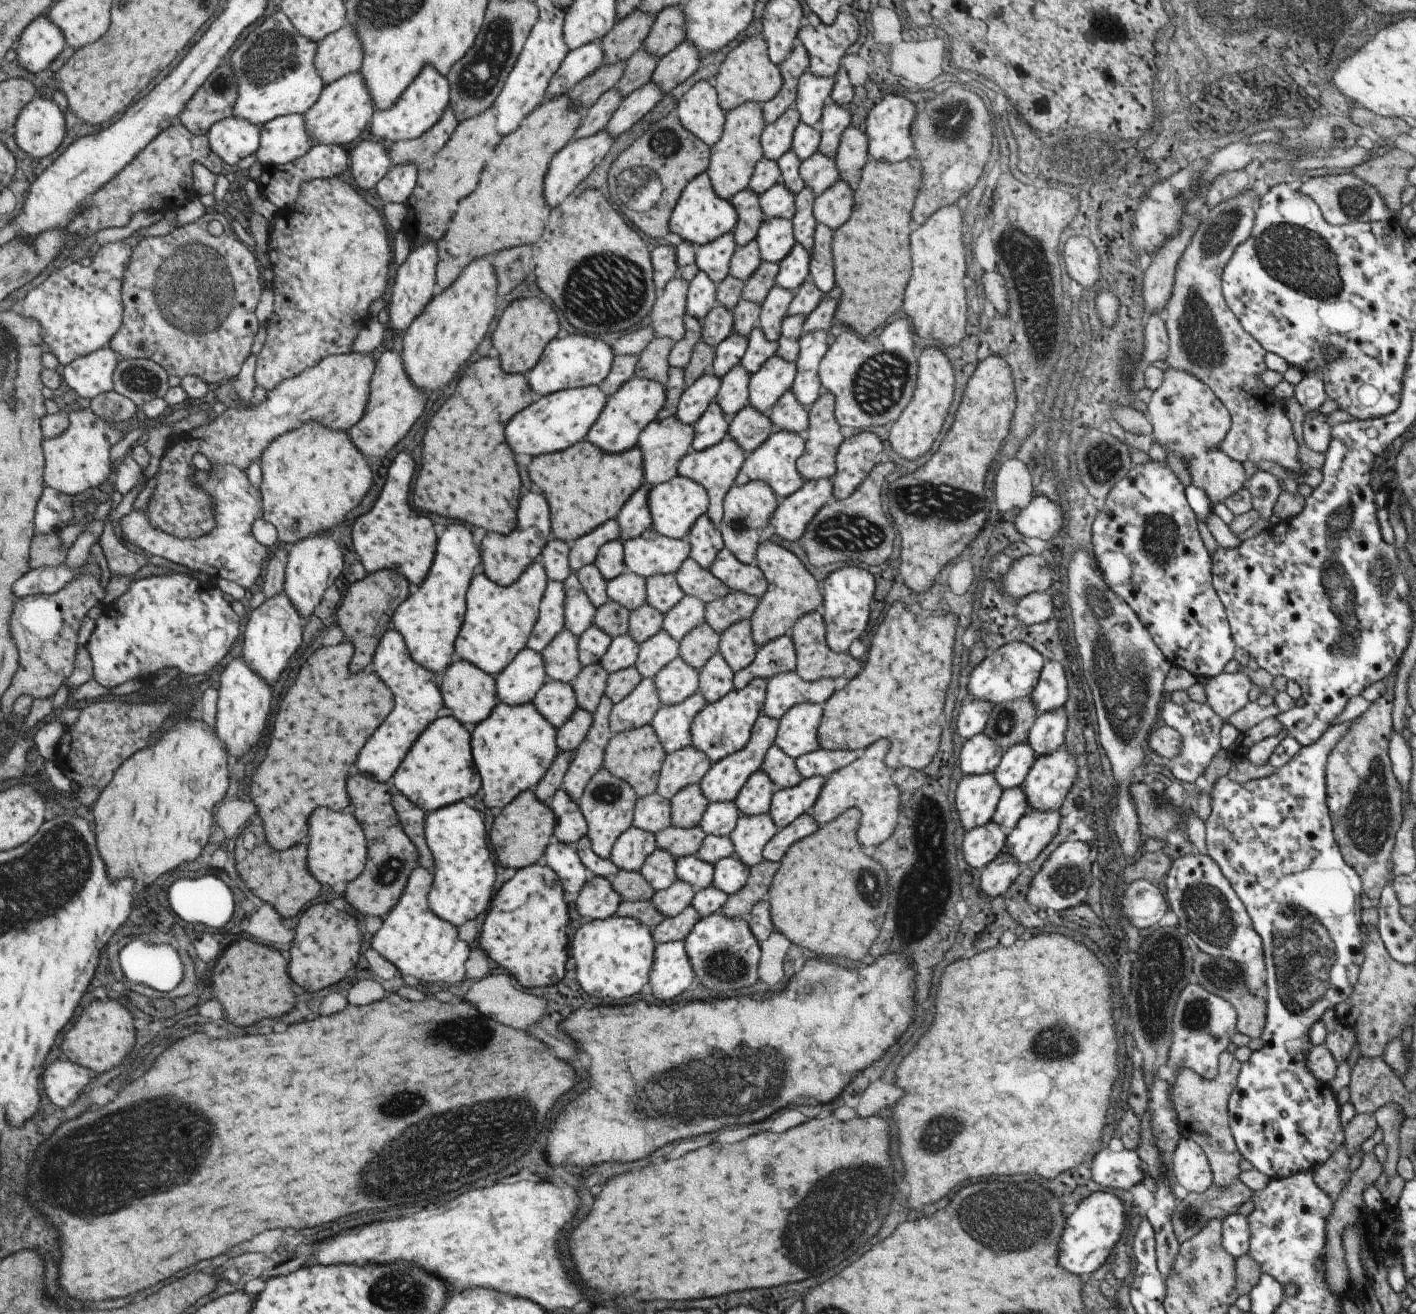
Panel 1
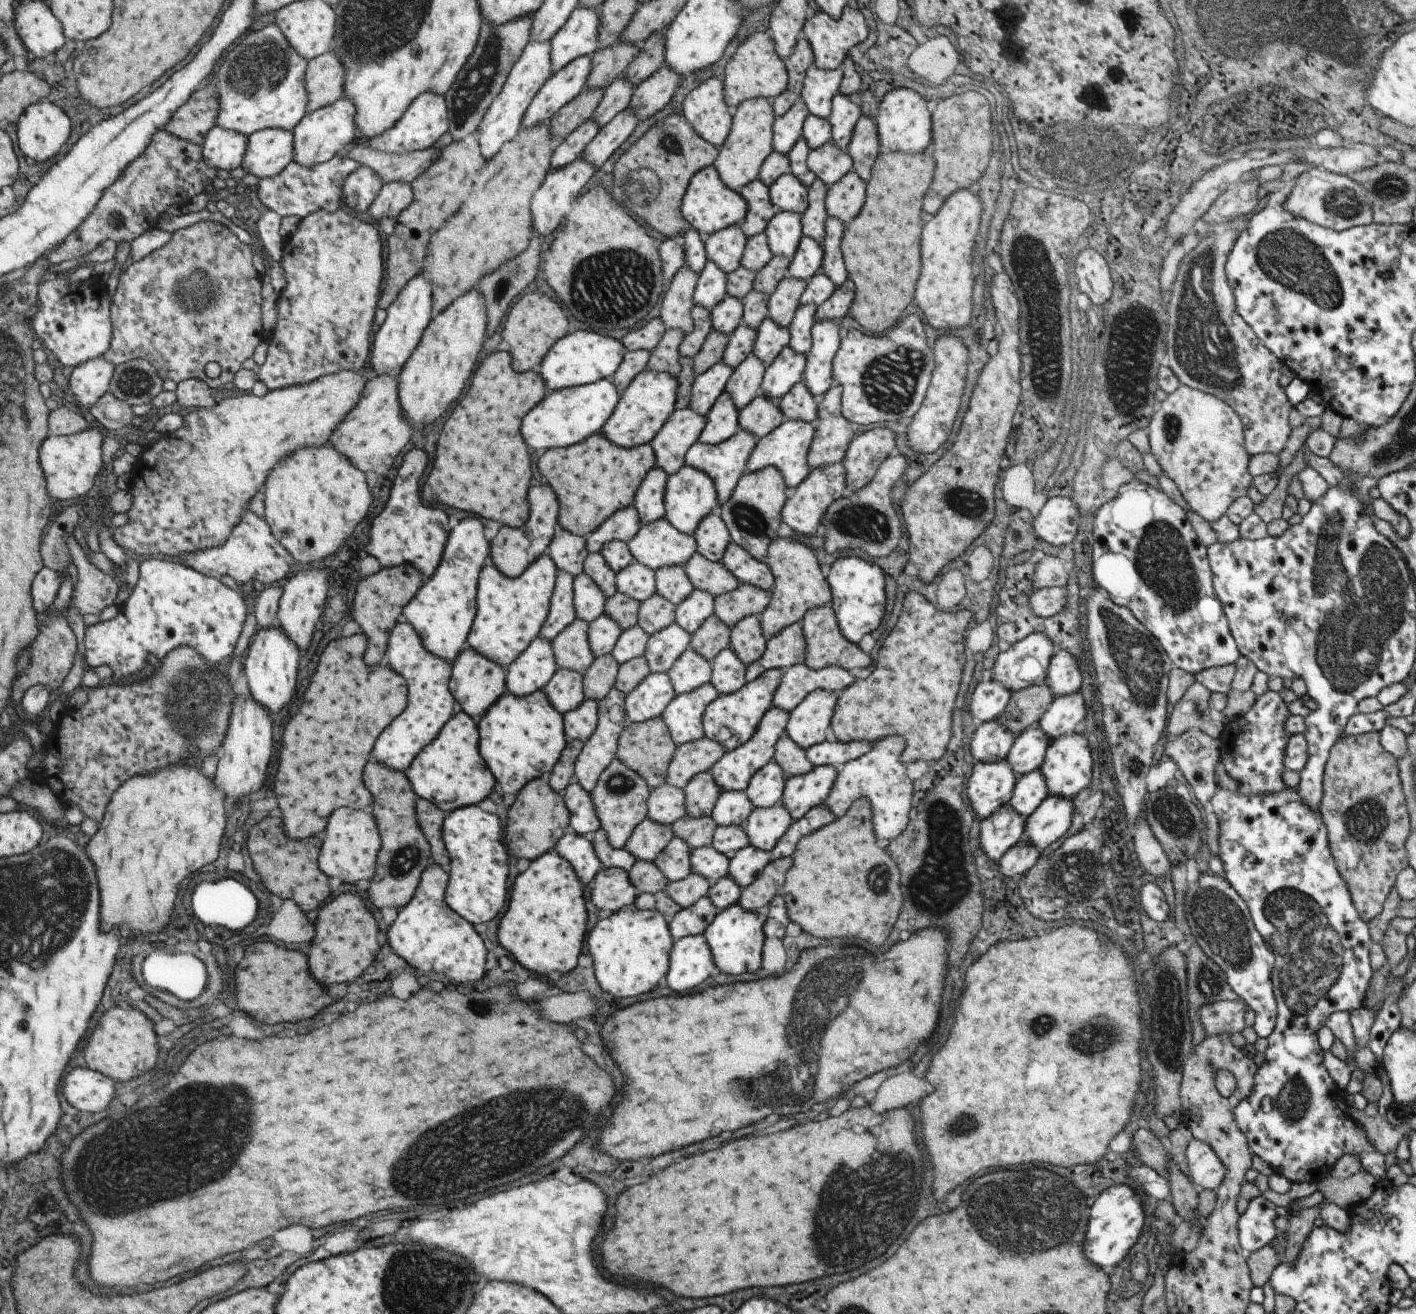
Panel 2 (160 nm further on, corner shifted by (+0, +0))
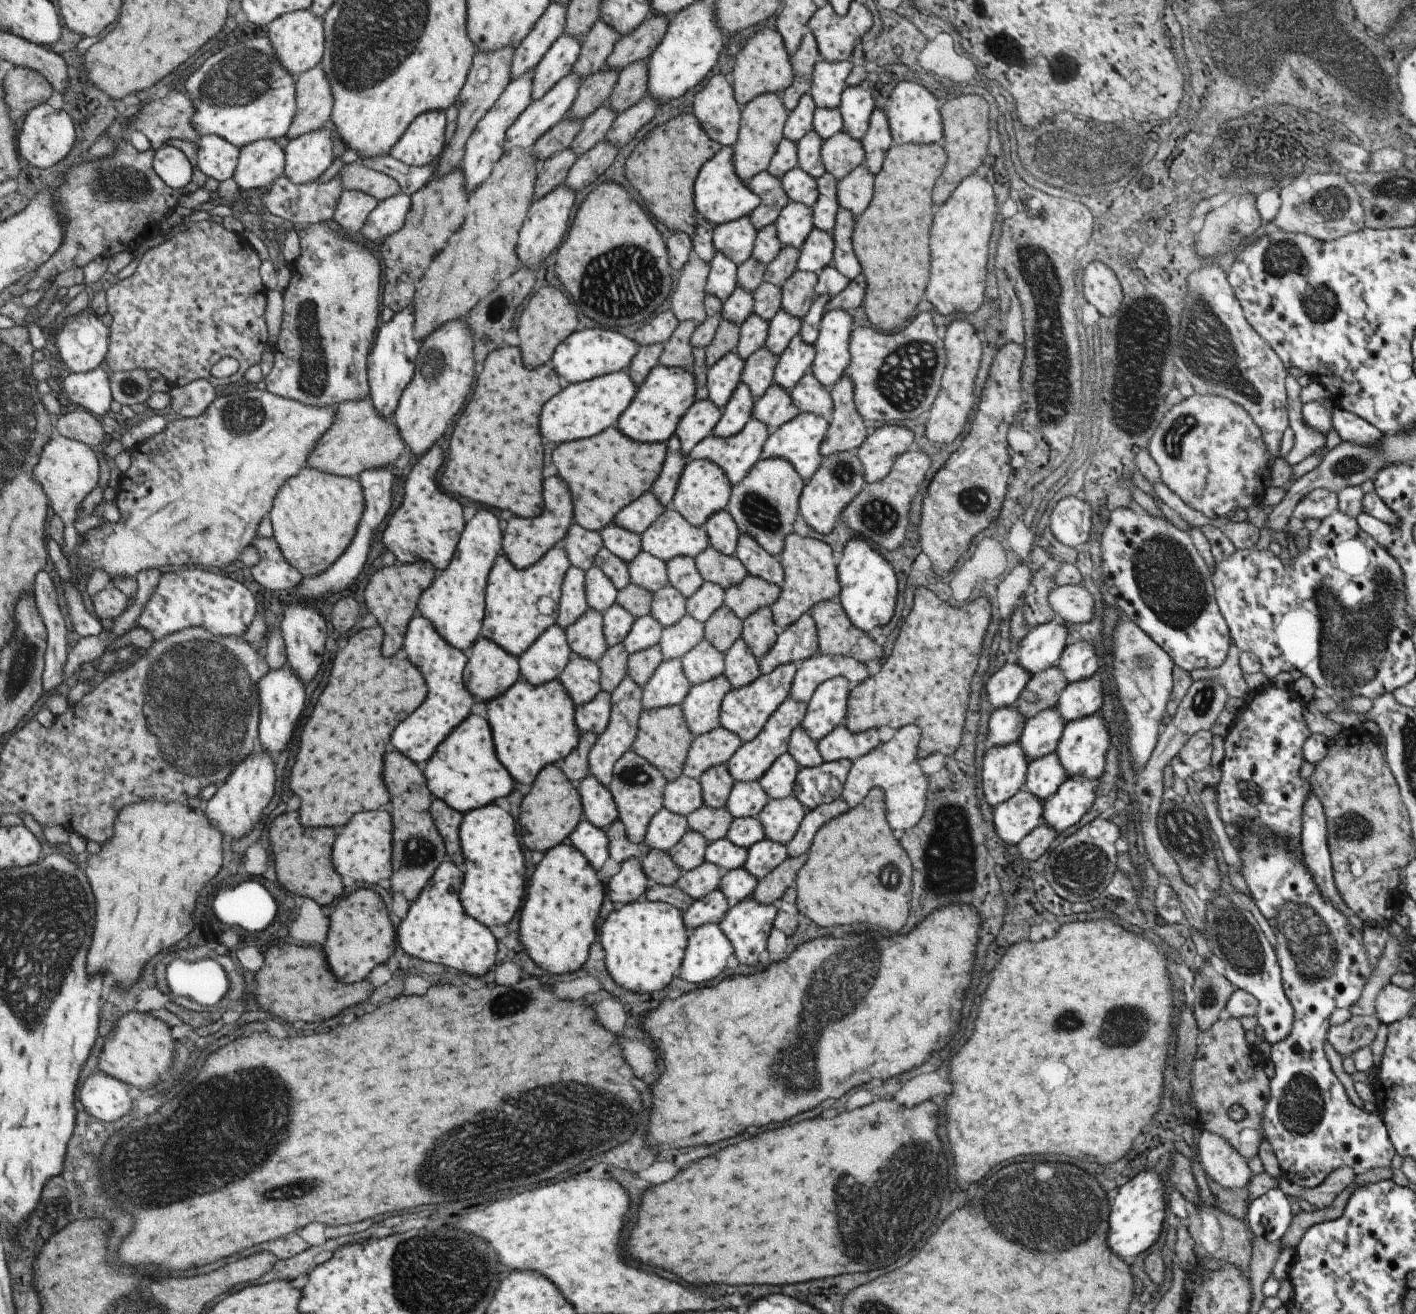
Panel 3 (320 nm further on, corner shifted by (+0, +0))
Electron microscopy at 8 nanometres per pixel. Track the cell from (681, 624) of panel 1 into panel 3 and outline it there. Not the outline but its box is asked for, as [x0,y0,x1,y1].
[686,581,724,623]

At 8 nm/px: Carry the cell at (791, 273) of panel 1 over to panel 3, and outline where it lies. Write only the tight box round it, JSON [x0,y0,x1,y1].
[796,227,834,274]

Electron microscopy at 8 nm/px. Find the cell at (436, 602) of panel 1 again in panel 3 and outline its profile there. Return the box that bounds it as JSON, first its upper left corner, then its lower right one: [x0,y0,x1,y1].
[416,510,502,657]

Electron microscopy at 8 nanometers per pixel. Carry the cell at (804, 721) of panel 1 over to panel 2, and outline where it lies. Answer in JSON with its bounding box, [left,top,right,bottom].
[785,689,838,750]

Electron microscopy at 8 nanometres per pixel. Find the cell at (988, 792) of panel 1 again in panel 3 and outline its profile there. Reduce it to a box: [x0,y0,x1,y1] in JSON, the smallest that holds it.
[981,741,1028,808]

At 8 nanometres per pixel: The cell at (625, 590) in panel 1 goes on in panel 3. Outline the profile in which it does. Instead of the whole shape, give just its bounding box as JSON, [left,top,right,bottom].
[628,550,668,593]

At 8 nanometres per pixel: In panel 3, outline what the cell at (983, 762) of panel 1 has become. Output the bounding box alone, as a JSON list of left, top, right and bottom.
[988,704,1025,746]

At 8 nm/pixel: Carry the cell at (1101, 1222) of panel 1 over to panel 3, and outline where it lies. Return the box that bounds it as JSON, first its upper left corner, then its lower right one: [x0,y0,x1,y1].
[1109,1171,1165,1264]

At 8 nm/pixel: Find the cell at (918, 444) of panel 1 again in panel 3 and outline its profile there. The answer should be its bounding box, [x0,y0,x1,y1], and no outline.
[924,318,982,445]

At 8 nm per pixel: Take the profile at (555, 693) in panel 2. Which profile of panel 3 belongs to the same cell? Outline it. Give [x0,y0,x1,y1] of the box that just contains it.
[559,654,600,706]

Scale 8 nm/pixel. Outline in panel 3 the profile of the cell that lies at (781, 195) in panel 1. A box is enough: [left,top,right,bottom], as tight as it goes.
[780,166,818,207]

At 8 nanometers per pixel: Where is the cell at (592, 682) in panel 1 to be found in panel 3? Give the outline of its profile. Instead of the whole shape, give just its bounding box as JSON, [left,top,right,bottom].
[596,643,628,693]

